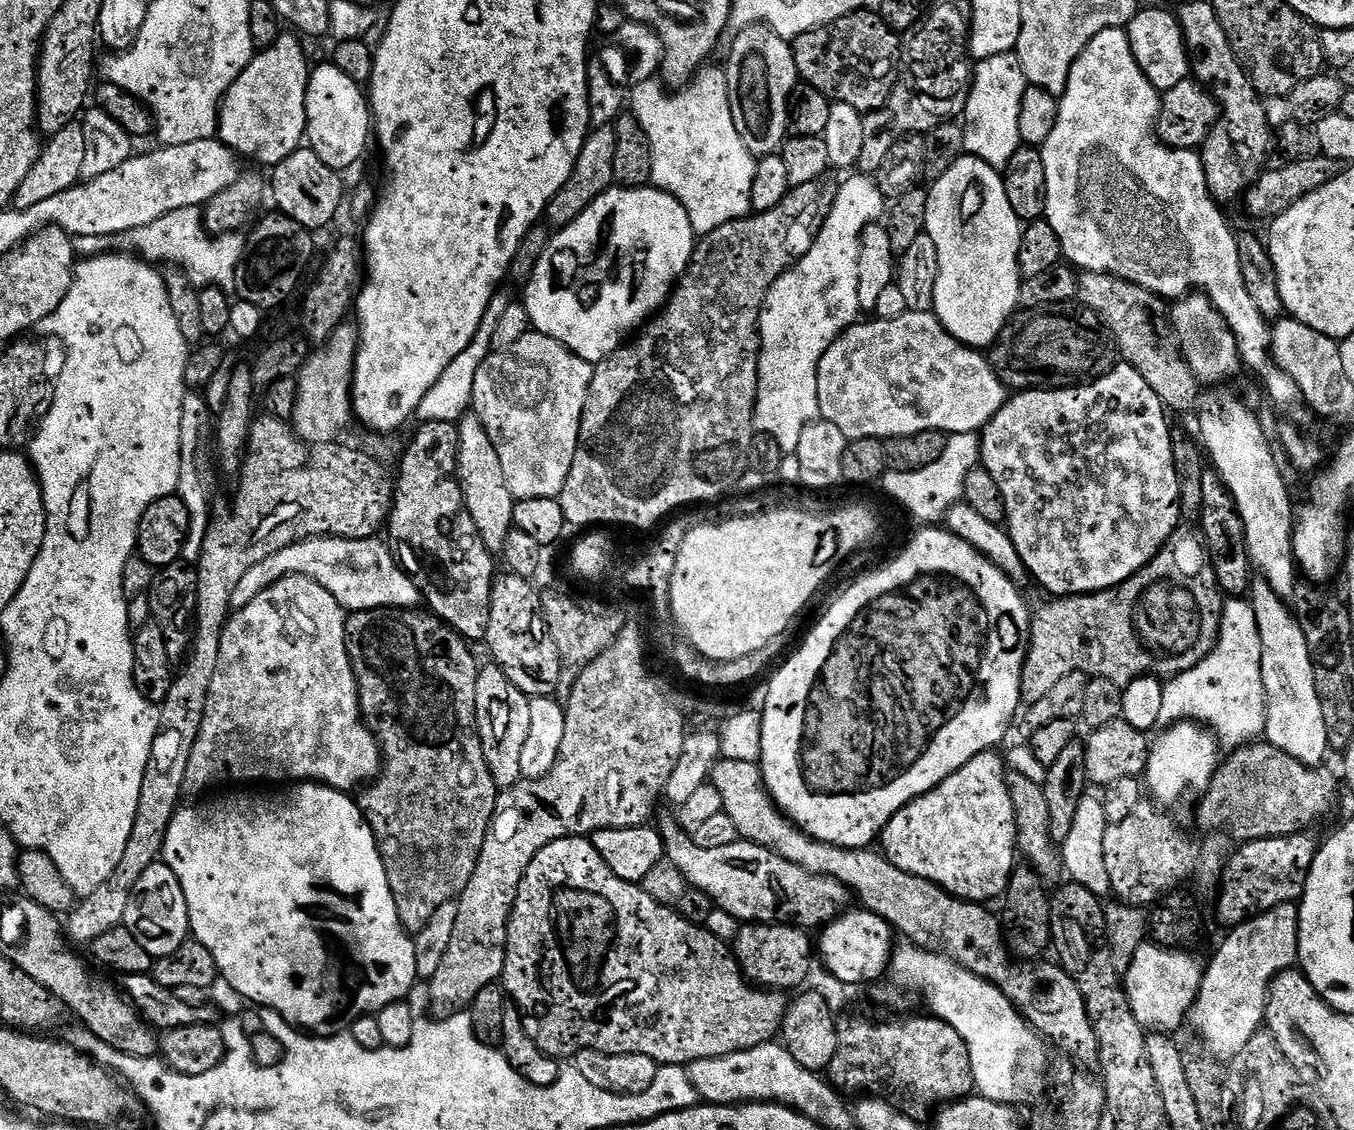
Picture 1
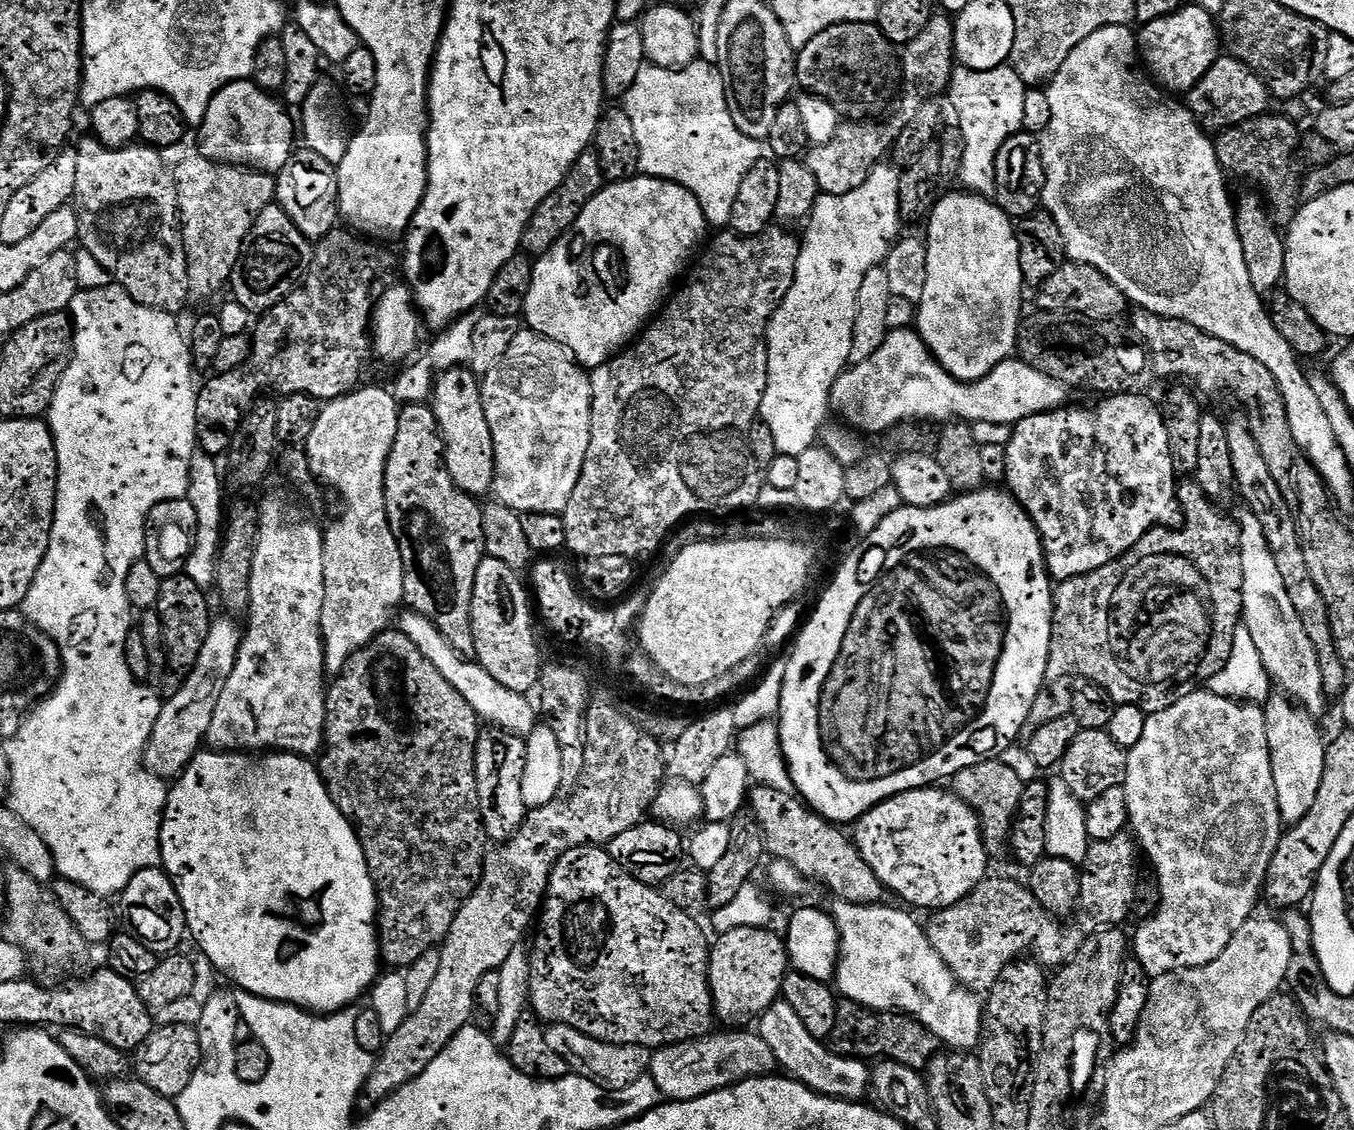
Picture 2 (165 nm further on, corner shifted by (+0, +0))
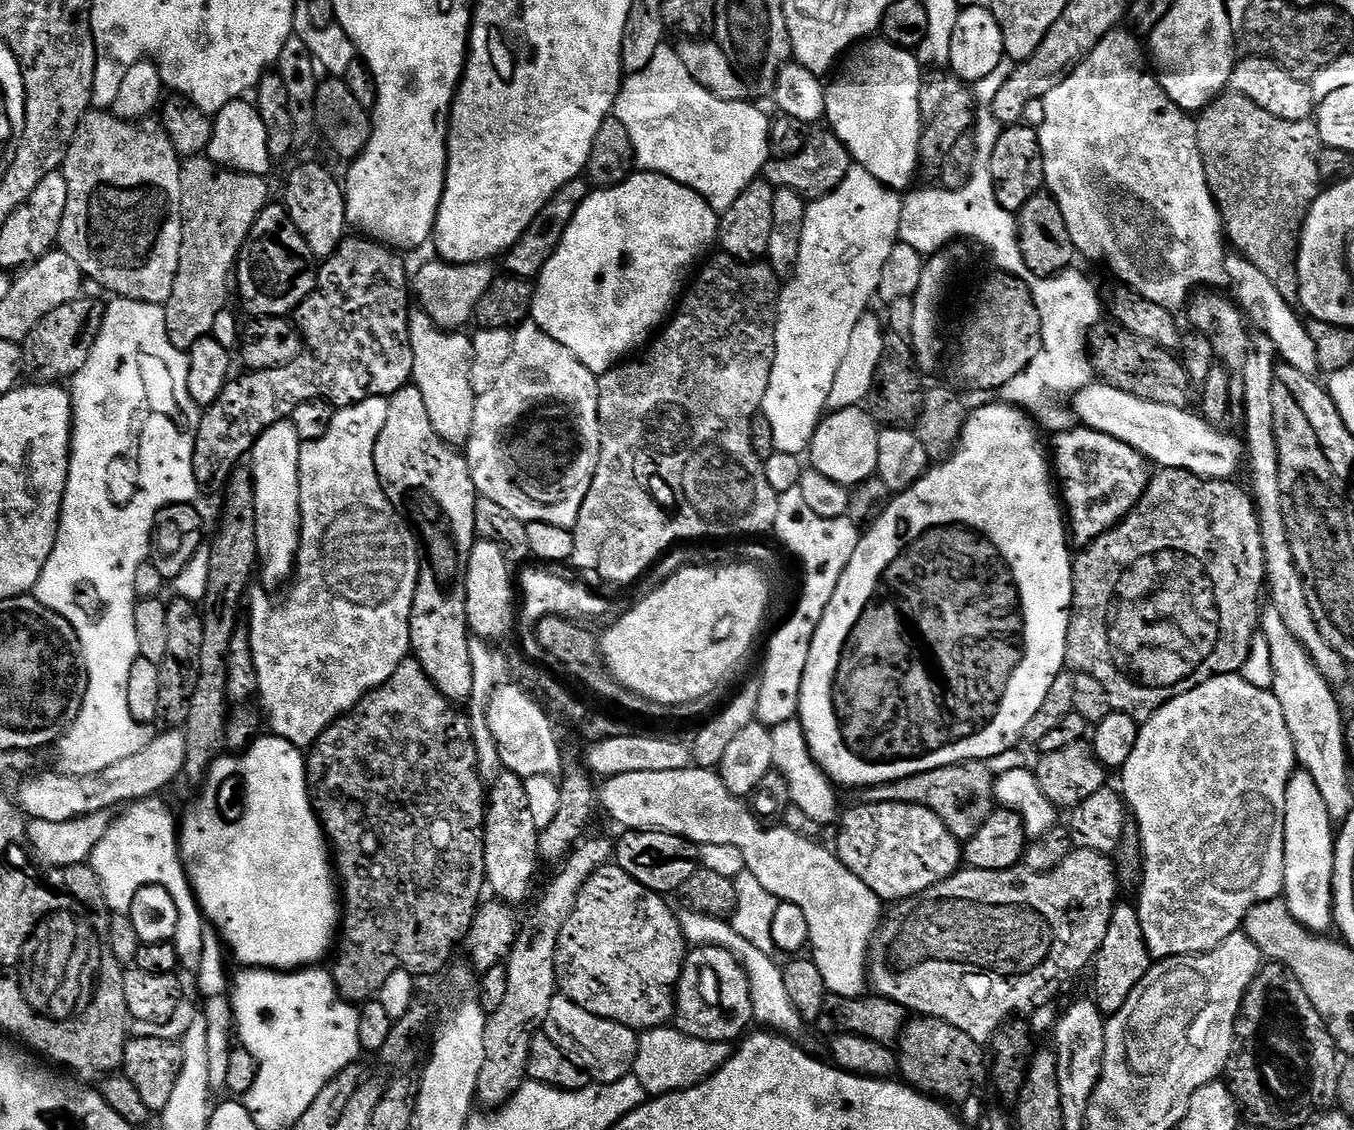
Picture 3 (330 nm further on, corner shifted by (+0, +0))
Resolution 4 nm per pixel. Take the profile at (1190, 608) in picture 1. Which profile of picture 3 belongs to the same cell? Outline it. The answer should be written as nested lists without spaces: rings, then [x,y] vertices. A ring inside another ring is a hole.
[[[1160,468],[1149,479],[1148,488],[1140,501],[1133,506],[1131,514],[1102,534],[1091,544],[1079,549],[1072,562],[1072,610],[1068,617],[1068,641],[1066,664],[1073,673],[1090,674],[1098,678],[1110,694],[1113,709],[1124,712],[1137,722],[1149,720],[1159,708],[1174,698],[1210,682],[1216,676],[1230,676],[1243,669],[1252,649],[1252,639],[1258,634],[1262,619],[1260,595],[1266,592],[1264,551],[1260,519],[1256,513],[1256,501],[1232,480],[1207,480],[1181,468]]]

